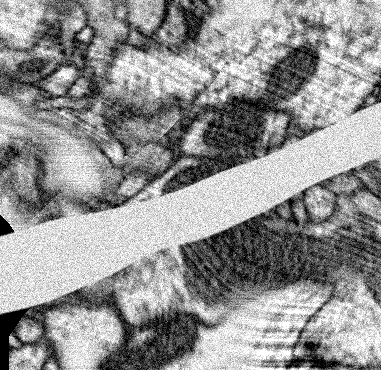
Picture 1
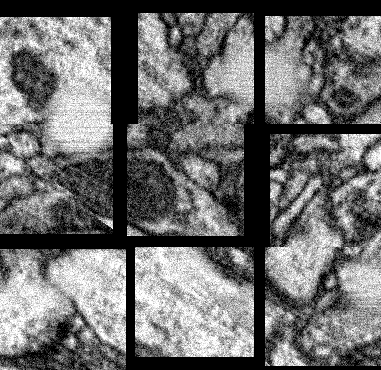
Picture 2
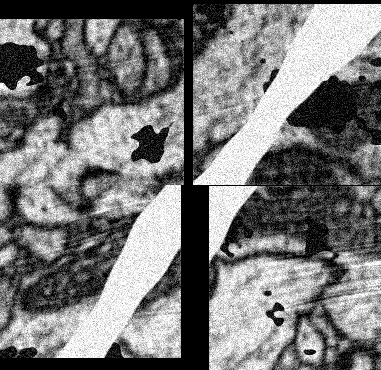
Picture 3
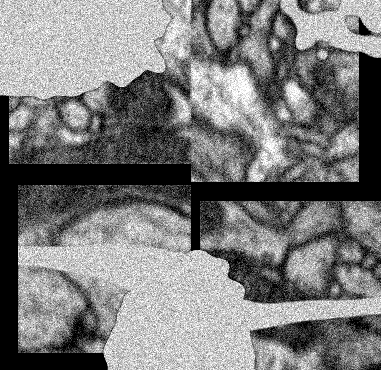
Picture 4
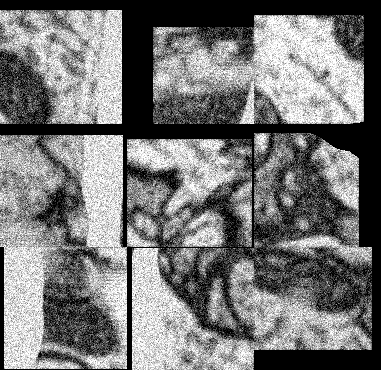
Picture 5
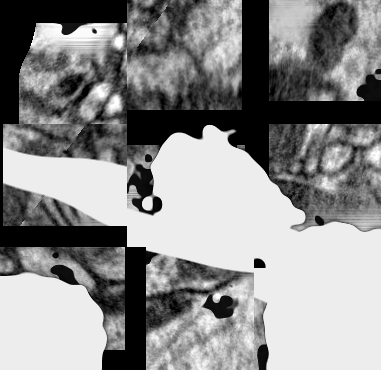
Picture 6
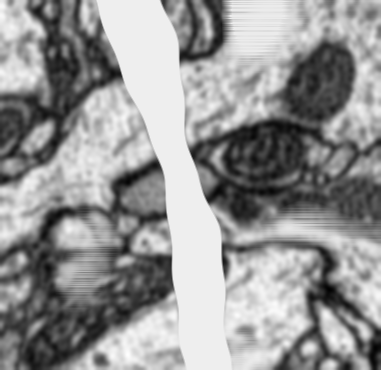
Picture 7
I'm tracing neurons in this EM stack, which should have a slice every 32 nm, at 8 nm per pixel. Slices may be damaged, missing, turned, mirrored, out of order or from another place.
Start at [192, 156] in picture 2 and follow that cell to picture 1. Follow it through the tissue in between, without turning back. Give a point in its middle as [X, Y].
[134, 183]

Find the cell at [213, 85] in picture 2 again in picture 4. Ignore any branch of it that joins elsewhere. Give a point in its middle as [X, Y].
[197, 36]

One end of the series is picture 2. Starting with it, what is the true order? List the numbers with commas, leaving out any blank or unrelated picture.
2, 6, 1, 4, 5, 3, 7

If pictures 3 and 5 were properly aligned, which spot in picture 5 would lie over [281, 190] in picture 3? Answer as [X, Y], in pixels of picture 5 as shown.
[81, 284]

